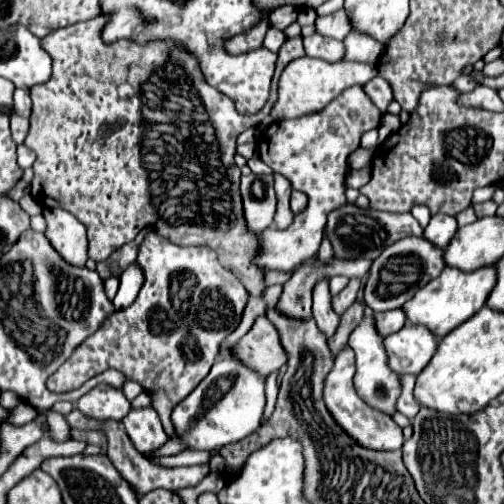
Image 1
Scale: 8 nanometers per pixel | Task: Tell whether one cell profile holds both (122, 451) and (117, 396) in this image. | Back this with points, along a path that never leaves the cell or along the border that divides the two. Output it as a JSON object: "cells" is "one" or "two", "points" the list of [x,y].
{"cells":"two","points":[[73,408],[80,410],[85,416],[88,416],[90,419],[98,420],[99,422],[108,422],[111,420],[121,422]]}

